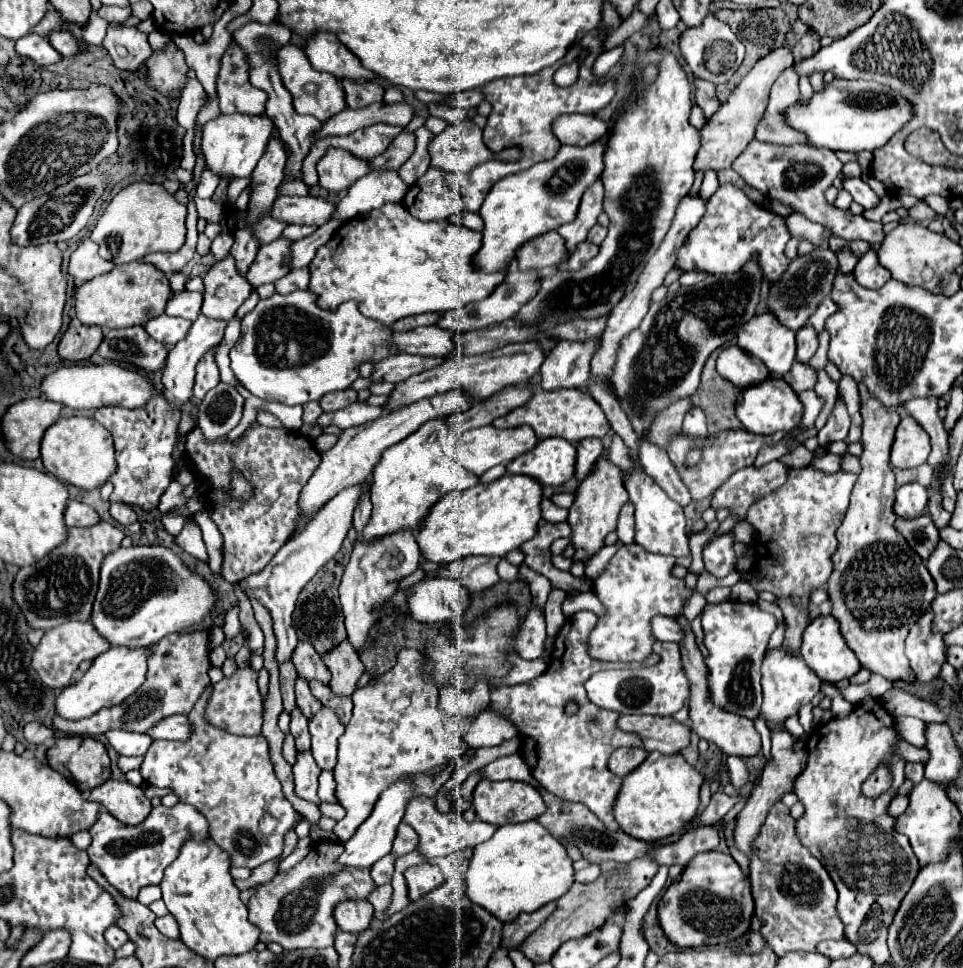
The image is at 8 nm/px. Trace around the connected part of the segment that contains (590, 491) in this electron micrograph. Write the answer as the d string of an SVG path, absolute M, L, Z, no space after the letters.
M601 458L597 462L597 470L593 474L589 474L579 484L579 488L575 492L575 502L569 508L569 518L567 520L569 520L571 530L573 530L571 544L575 548L575 554L573 554L575 562L587 562L593 554L597 554L605 546L605 536L615 530L619 510L627 500L629 498L627 498L627 492L623 488L621 470L615 464Z

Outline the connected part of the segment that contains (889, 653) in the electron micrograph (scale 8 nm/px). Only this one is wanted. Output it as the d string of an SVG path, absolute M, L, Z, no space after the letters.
M859 384L859 396L863 416L861 474L853 488L845 520L837 530L839 548L831 556L833 572L827 582L827 592L841 634L861 660L861 666L891 682L915 680L905 656L905 638L911 624L931 606L937 592L923 560L893 526L897 518L893 512L895 474L889 464L889 452L901 414L897 408L887 410L885 404L869 396L865 384Z

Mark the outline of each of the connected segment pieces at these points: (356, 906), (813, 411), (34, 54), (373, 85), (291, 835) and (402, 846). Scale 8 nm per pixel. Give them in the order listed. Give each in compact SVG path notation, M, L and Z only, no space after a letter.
M345 900L335 908L335 922L341 930L359 934L373 920L373 904L367 900Z
M813 390L801 392L801 394L799 394L799 400L801 400L803 406L805 406L803 420L801 420L799 428L811 428L811 426L815 424L815 418L819 416L819 412L821 412L821 408L823 408L823 400L821 400Z
M33 32L15 42L15 52L19 56L31 58L39 66L55 64L57 60L61 60L61 54L55 52L55 48L49 44L49 40L43 38L43 36L37 36Z
M343 82L341 84L345 94L347 94L347 106L349 108L365 108L369 104L375 102L383 102L383 86L379 86L377 82L369 82L369 84L359 84L359 82Z
M291 828L291 830L289 830L289 832L287 832L287 834L285 835L285 844L283 852L280 856L281 860L293 852L297 842L298 842L298 837L295 833L295 828Z
M401 822L399 828L397 828L397 836L393 840L393 854L395 856L405 856L405 854L413 852L417 848L417 844L419 844L417 832Z

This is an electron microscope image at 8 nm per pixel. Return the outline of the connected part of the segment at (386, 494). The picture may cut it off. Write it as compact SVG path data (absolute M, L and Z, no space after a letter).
M433 418L423 424L417 432L383 452L379 464L373 470L373 516L367 522L365 530L359 534L359 540L375 540L379 536L393 534L403 528L411 528L415 532L421 526L429 508L439 500L439 496L455 490L463 492L479 482L479 476L473 476L473 472L461 468L457 460L445 456L445 452L441 450L443 440L449 434L453 434L453 428L447 424L447 418Z

